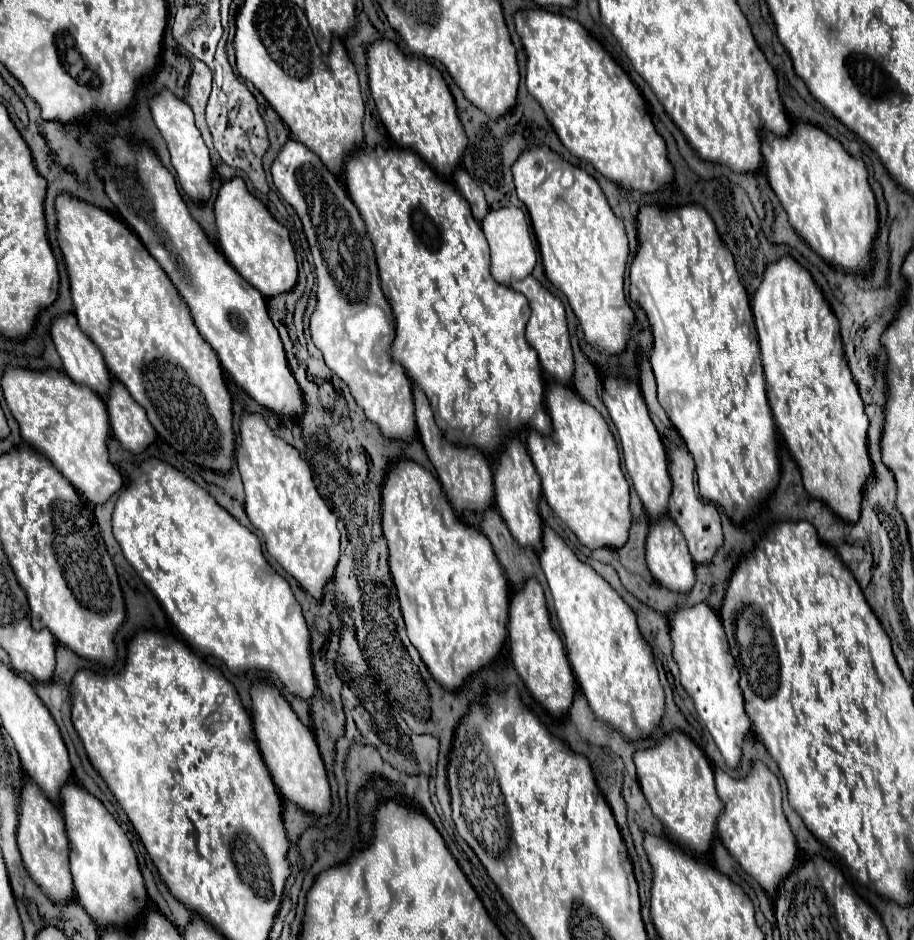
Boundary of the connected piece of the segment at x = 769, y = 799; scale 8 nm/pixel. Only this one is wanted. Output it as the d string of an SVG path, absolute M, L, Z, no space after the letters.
M756 762L752 772L742 780L730 778L722 768L716 768L714 776L718 796L724 804L716 824L724 846L768 894L776 892L780 880L792 870L798 854L794 834L782 812L782 786L778 778L762 762Z

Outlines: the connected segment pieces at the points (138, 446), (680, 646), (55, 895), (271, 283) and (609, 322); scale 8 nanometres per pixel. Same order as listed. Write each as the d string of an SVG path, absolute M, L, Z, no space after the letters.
M112 380L110 394L106 396L106 408L112 434L126 450L138 454L156 440L156 430L148 422L144 408L132 400L130 392L118 380Z
M706 602L678 608L670 614L670 638L672 654L680 668L680 682L684 690L694 700L696 712L712 734L726 764L730 768L736 768L740 764L742 742L750 734L752 722L744 712L744 700L738 688L738 670L732 660L720 618Z
M26 780L22 784L16 838L18 838L18 850L22 854L24 866L32 876L32 880L42 888L42 892L56 902L72 900L74 886L72 886L72 876L68 866L68 840L66 840L64 820L56 810L56 806L44 796L44 792L32 780Z
M242 178L222 182L214 204L214 216L222 254L238 274L248 280L248 284L252 284L264 298L272 298L294 288L298 280L298 266L288 230L272 218L258 198L248 192Z
M532 146L518 156L516 164L512 164L512 176L514 176L518 196L524 200L532 192L532 198L530 202L526 202L526 208L532 218L532 226L534 226L538 248L542 254L546 276L568 298L568 304L572 306L576 314L588 344L608 354L620 354L624 352L626 342L630 334L634 332L634 312L628 306L626 296L624 296L624 270L626 270L626 260L630 252L624 226L610 210L598 182L580 168L574 168L572 188L546 190L542 182L546 180L546 164L550 162L550 158L552 158L552 150L548 150L546 146Z

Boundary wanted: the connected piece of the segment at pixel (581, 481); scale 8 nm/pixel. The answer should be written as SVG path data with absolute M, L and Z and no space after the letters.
M550 382L546 388L546 412L552 420L552 434L544 436L536 430L528 432L528 452L536 466L536 472L542 480L542 494L554 514L578 536L578 540L586 548L620 548L628 540L628 528L630 528L630 486L626 482L626 476L622 472L622 460L618 454L616 440L606 424L606 420L592 408L586 400L576 396L576 392L570 386Z

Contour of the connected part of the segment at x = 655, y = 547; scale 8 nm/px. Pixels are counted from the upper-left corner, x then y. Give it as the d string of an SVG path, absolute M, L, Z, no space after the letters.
M660 516L650 522L648 538L646 538L646 562L652 576L658 580L660 586L674 590L674 592L690 592L694 586L694 560L688 552L686 540L676 528L676 522L670 516Z

